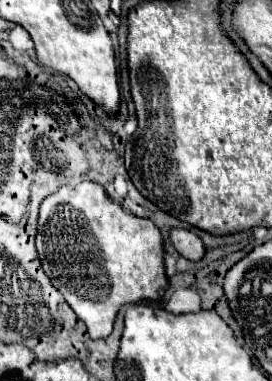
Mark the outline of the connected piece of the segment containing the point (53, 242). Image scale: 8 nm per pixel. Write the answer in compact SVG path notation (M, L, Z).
M83 181L75 187L63 185L41 203L37 251L45 273L67 299L71 309L85 321L91 339L103 339L113 331L115 317L123 305L137 301L161 301L169 285L165 275L165 241L161 231L149 219L127 217L125 209L113 203L101 185L91 181Z

